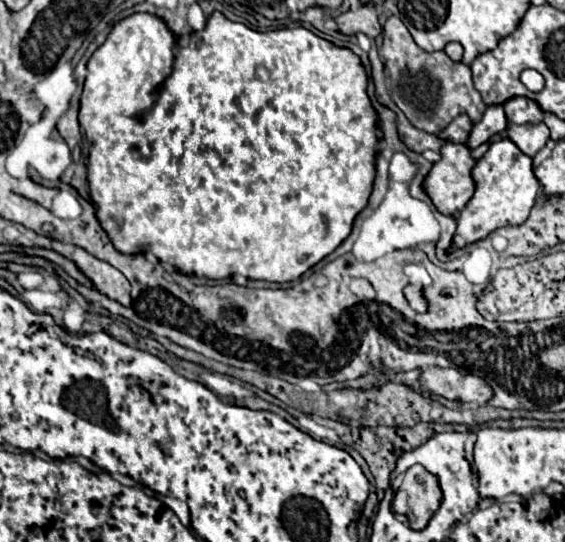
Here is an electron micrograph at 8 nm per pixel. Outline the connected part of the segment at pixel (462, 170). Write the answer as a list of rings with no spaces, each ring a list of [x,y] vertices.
[[[445,142],[445,146],[441,148],[441,160],[433,164],[429,176],[425,178],[425,190],[441,214],[461,212],[461,208],[465,208],[465,204],[471,200],[475,192],[475,180],[471,176],[471,170],[475,164],[477,160],[471,156],[471,148],[467,144]]]

